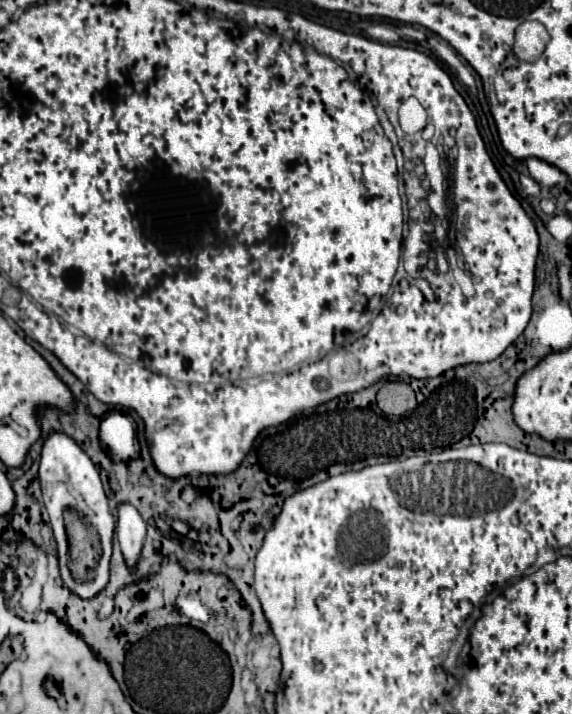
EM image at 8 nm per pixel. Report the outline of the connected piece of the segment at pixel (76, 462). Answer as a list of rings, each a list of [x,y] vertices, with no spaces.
[[[54,434],[44,442],[42,448],[42,460],[40,460],[40,484],[42,484],[42,494],[44,494],[44,504],[46,510],[50,514],[52,520],[52,528],[54,532],[58,530],[60,536],[56,534],[58,540],[64,538],[64,510],[66,508],[76,508],[78,512],[82,512],[88,522],[98,530],[100,540],[102,540],[102,556],[98,562],[98,568],[94,570],[94,580],[90,582],[76,582],[68,570],[68,556],[64,558],[60,554],[60,576],[64,580],[64,586],[68,586],[76,596],[84,598],[84,600],[92,600],[98,596],[98,592],[102,592],[110,580],[110,558],[112,558],[112,536],[114,536],[114,516],[110,512],[108,506],[108,498],[104,494],[102,488],[102,480],[98,470],[94,468],[94,464],[90,462],[90,458],[82,452],[82,448],[68,436],[64,434]]]

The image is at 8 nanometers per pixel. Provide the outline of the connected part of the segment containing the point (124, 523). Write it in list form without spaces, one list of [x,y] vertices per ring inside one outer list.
[[[128,504],[120,506],[118,520],[116,520],[116,536],[122,548],[126,566],[130,570],[136,570],[140,552],[146,540],[146,524],[134,506],[128,506]]]

